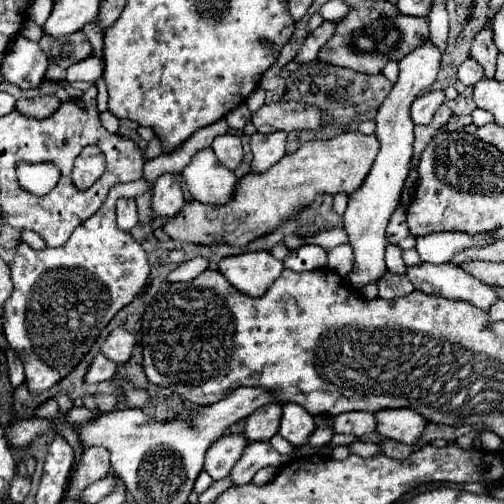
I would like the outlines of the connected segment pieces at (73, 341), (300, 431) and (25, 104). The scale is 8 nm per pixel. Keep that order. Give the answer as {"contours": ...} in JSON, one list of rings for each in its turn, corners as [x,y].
{"contours":[[[[137,179],[131,183],[117,183],[111,187],[105,203],[101,209],[85,219],[73,235],[67,239],[65,245],[59,249],[43,249],[35,251],[27,243],[21,243],[17,247],[17,257],[11,261],[11,277],[13,277],[13,295],[5,301],[5,321],[3,321],[3,331],[9,341],[9,345],[19,353],[23,365],[25,365],[25,377],[27,377],[27,387],[35,393],[45,391],[53,387],[61,377],[65,377],[77,363],[79,359],[91,349],[93,341],[97,335],[105,329],[105,325],[113,319],[113,315],[129,305],[141,287],[147,283],[149,275],[149,263],[143,247],[133,239],[130,233],[123,233],[115,225],[115,203],[121,197],[131,197],[137,199],[139,195],[151,191],[153,185],[145,179]]],[[[283,403],[283,417],[279,433],[285,437],[291,445],[303,445],[309,435],[315,431],[315,419],[309,415],[307,409],[303,409],[297,403]]],[[[45,95],[45,97],[35,97],[35,99],[19,99],[15,109],[27,117],[43,119],[43,117],[49,117],[51,113],[55,113],[59,103],[61,101],[55,95]]]]}

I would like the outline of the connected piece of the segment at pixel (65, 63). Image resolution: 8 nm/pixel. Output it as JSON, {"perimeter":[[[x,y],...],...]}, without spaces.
{"perimeter":[[[77,31],[77,33],[71,33],[71,35],[57,37],[51,45],[49,55],[59,67],[67,69],[69,65],[91,57],[91,45],[89,45],[87,37],[81,31]]]}

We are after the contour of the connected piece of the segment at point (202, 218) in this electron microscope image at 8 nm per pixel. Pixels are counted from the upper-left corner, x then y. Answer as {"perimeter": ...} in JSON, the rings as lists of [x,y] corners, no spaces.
{"perimeter":[[[359,131],[343,133],[343,135],[337,135],[333,139],[325,139],[325,141],[307,141],[297,151],[287,153],[279,163],[275,163],[267,171],[263,171],[263,173],[249,171],[243,177],[239,177],[229,203],[225,203],[225,205],[205,205],[205,203],[199,203],[199,201],[187,201],[175,217],[165,217],[163,219],[165,221],[163,231],[175,241],[189,241],[189,243],[199,243],[199,245],[225,243],[225,245],[231,245],[231,247],[245,247],[251,241],[257,241],[257,239],[273,233],[277,227],[281,227],[289,219],[293,219],[297,213],[305,211],[315,201],[317,195],[323,195],[323,193],[335,195],[339,191],[351,195],[363,183],[365,175],[369,173],[375,157],[377,157],[377,151],[379,151],[377,137],[375,135],[363,135]]]}

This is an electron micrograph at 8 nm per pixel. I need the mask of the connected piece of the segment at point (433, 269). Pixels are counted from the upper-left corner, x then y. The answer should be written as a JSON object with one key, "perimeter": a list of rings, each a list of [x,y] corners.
{"perimeter":[[[421,263],[407,267],[409,281],[415,285],[415,289],[425,291],[425,293],[435,293],[443,295],[449,299],[463,299],[473,303],[479,309],[489,309],[489,305],[497,299],[497,293],[463,271],[461,267],[447,263],[447,265],[431,265],[431,263]]]}

